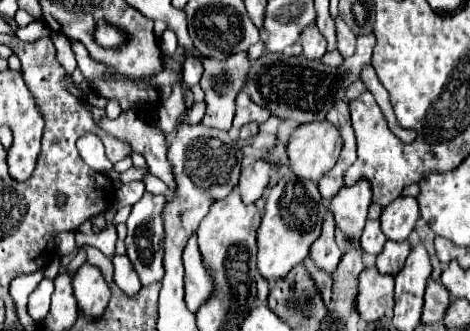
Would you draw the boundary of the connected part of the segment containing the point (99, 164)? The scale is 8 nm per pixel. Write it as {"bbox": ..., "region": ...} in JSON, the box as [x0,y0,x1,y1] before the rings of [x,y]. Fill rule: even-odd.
{"bbox":[78,133,113,173],"region":[[[86,133],[84,137],[78,139],[78,151],[80,151],[80,157],[94,169],[94,171],[100,171],[100,173],[108,173],[112,169],[113,164],[106,159],[104,155],[104,145],[102,141],[98,139],[98,135],[92,135],[92,133]]]}

